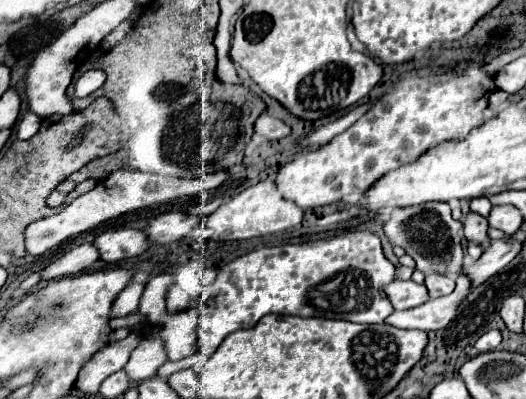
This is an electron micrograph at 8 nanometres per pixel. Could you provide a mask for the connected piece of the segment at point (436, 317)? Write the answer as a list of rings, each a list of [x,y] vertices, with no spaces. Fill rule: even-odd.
[[[461,274],[456,281],[456,289],[450,295],[428,299],[424,305],[416,309],[394,311],[384,323],[400,329],[420,329],[420,331],[444,329],[450,323],[450,319],[456,315],[462,297],[468,293],[468,287],[470,280],[466,275]]]

